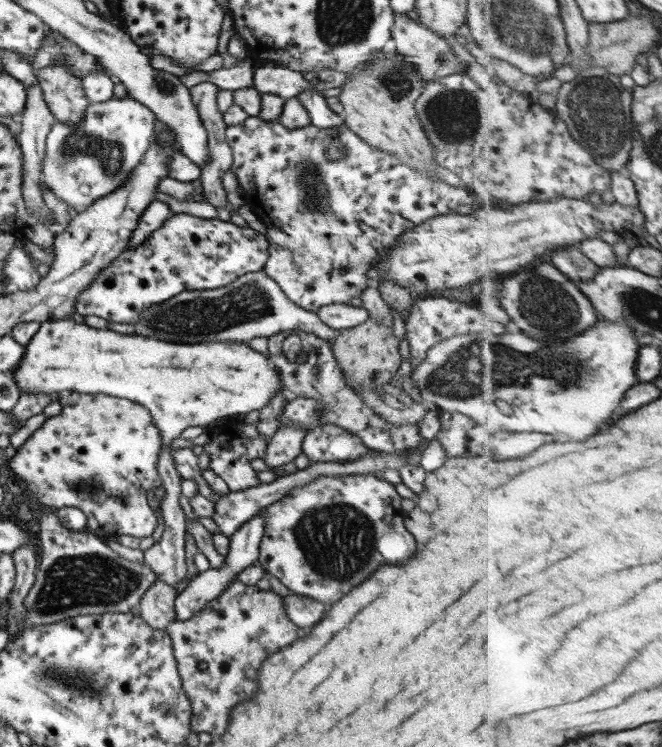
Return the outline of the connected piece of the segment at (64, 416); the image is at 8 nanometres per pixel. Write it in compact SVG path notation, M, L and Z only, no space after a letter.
M67 393L57 400L62 406L62 412L58 416L52 416L40 426L35 432L33 432L24 444L17 449L16 455L11 458L5 458L8 461L8 469L17 476L19 480L21 478L26 481L27 487L36 494L38 501L46 507L66 508L66 506L74 506L79 508L88 519L86 529L94 532L97 535L103 535L103 537L115 537L116 539L122 534L129 534L130 536L136 536L138 538L146 538L146 536L152 536L154 529L157 527L158 518L154 513L154 510L148 504L148 492L158 488L162 485L162 481L157 471L157 464L159 453L161 452L161 438L160 430L155 426L150 412L137 402L127 400L126 398L116 398L108 396L106 394L79 394L79 393Z

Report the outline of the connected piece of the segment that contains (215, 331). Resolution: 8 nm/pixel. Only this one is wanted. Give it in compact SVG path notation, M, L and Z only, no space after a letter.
M264 270L243 274L219 289L181 292L166 302L146 308L134 326L134 334L178 344L214 341L248 343L255 336L270 338L276 333L294 329L332 342L338 333L338 330L326 326L316 313L288 300L280 285Z

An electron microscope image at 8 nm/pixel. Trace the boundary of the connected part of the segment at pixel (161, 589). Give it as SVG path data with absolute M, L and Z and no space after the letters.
M158 579L142 595L139 602L140 617L153 629L165 629L175 623L175 600L178 592L172 586Z

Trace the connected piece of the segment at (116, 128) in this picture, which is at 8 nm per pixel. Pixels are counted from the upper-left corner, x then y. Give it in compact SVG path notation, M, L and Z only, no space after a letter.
M130 96L88 104L80 125L56 121L45 142L43 184L68 204L72 216L78 215L98 198L126 185L151 144L155 124L152 110Z

